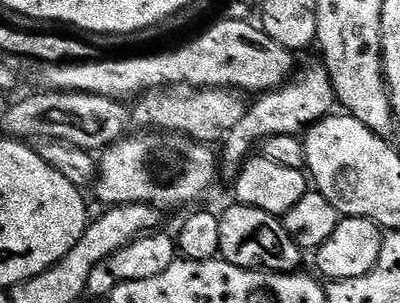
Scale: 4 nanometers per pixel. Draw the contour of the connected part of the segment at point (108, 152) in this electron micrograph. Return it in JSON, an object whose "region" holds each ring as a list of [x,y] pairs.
{"region":[[[144,130],[142,133],[128,134],[117,143],[112,143],[98,156],[99,174],[93,192],[103,205],[120,203],[144,203],[150,207],[166,209],[166,207],[183,207],[186,203],[195,203],[215,183],[215,174],[221,171],[221,163],[217,158],[214,146],[198,143],[187,135],[177,131]]]}

